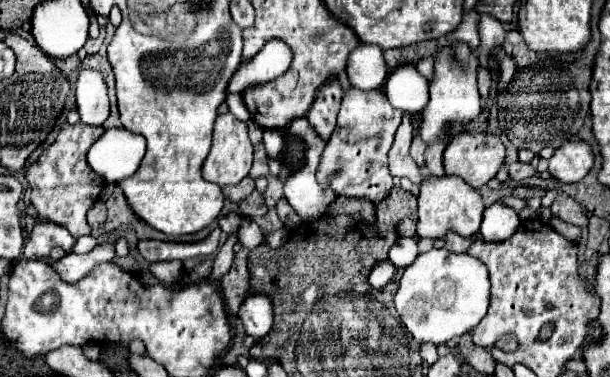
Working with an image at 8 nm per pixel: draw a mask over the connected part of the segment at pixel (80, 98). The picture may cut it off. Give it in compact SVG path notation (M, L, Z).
M80 70L74 94L80 120L88 126L102 126L110 114L104 76L96 70Z

